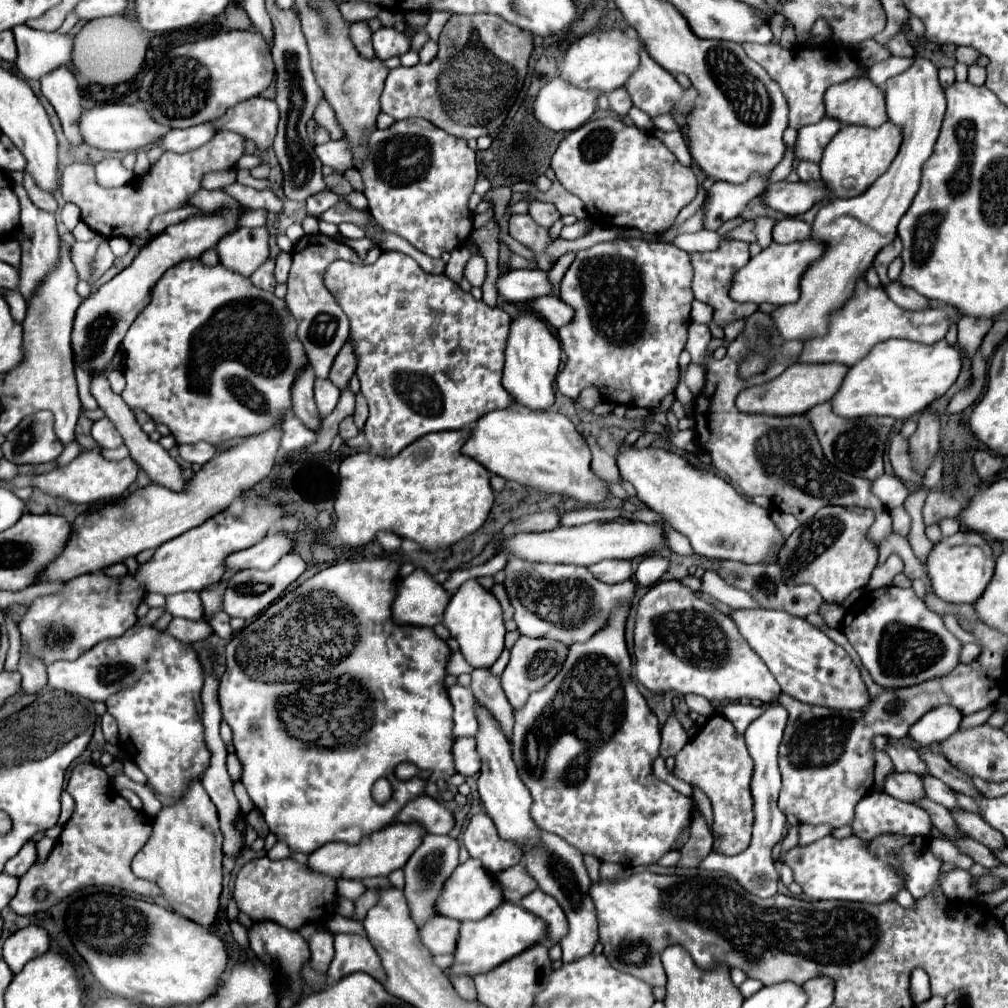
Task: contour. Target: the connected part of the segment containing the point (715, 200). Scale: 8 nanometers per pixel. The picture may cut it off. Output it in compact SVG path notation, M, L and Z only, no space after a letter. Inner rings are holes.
M754 172L754 176L748 178L744 184L726 184L726 182L714 182L712 190L708 192L708 206L706 206L706 218L704 228L716 230L722 226L722 222L728 222L736 218L746 204L756 198L764 186L768 184L770 174Z

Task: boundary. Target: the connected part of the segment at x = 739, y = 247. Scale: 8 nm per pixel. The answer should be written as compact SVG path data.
M722 240L720 246L712 252L692 252L690 254L690 262L692 262L692 268L694 268L694 278L692 278L692 292L694 292L694 298L712 306L714 308L714 316L712 320L724 328L726 324L730 322L736 322L740 318L746 318L750 316L752 312L758 310L756 304L750 304L750 302L736 302L730 298L730 286L732 286L732 278L734 274L746 266L750 260L750 250L748 250L748 244L746 242L736 242L736 240Z

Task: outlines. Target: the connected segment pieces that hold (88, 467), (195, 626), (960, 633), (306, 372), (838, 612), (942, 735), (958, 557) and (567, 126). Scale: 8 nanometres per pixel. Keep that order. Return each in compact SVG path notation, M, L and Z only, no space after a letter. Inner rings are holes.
M84 450L78 458L74 458L64 468L56 468L40 476L16 476L10 480L10 484L12 486L38 486L42 492L50 496L86 504L86 502L100 502L104 498L110 500L110 498L122 496L130 488L130 484L136 480L136 476L138 476L138 464L130 456L124 460L112 462L112 460L106 460L102 454L98 454L98 450Z
M174 618L168 626L168 632L178 638L182 644L192 644L196 640L204 640L212 636L212 628L204 620L184 620L184 618Z
M950 615L942 616L945 626L963 643L977 643L972 634L961 628L958 621Z
M310 366L304 368L300 372L300 376L296 376L296 382L292 386L292 412L294 412L294 416L298 416L302 420L302 424L306 428L310 428L312 432L318 432L322 418L314 404L314 394L312 394L314 378L316 376Z
M824 604L820 616L826 620L826 624L828 624L830 628L836 628L836 626L840 626L840 622L842 622L844 610L842 610L842 606L838 606L838 604L836 604L836 606L834 606L834 604Z
M950 706L934 708L934 710L926 712L926 716L922 716L916 724L910 726L908 736L920 748L926 748L926 746L942 742L950 734L954 734L958 730L960 720L962 720L962 714L956 708L950 708Z
M958 532L950 538L942 538L938 544L934 544L934 548L928 556L928 572L930 572L932 588L946 602L974 604L992 580L994 562L996 562L992 548L988 546L986 540L972 544L970 542L972 534L974 532Z
M556 76L540 90L534 102L534 114L550 130L570 132L588 122L600 96L600 90L578 88Z

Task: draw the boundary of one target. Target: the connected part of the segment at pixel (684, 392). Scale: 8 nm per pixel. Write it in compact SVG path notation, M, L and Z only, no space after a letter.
M686 368L680 369L679 376L679 384L675 390L676 399L679 400L683 404L689 404L693 401L694 395L690 392L688 387L684 382L684 372L686 372Z

